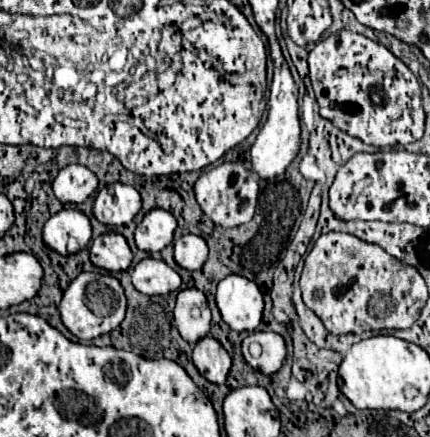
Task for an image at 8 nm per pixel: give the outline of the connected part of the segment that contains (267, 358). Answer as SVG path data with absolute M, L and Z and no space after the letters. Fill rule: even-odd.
M254 331L252 335L248 335L242 341L242 351L244 351L244 359L254 369L258 369L258 371L262 371L266 375L276 373L282 367L284 359L286 359L286 343L284 343L284 337L278 335L278 333L272 333L272 331ZM254 341L262 345L262 355L258 359L254 359L248 353L248 347Z

